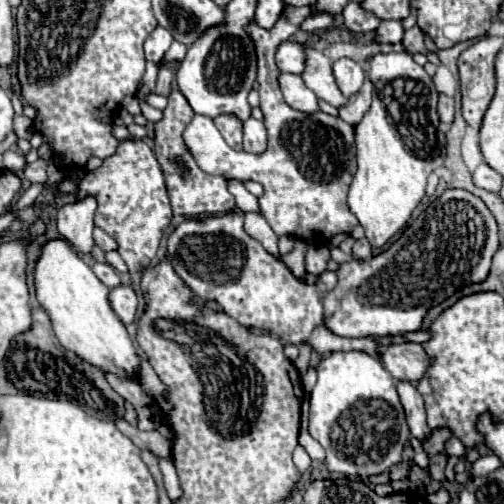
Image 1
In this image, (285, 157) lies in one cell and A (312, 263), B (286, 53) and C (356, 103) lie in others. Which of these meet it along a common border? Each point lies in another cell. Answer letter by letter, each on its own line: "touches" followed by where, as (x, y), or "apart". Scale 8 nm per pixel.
A: touches (320, 245)
B: touches (275, 54)
C: touches (346, 121)

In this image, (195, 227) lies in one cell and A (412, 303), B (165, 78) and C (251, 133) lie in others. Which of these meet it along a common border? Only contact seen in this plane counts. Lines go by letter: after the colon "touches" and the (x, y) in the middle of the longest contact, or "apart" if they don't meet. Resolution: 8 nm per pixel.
A: touches (325, 294)
B: apart
C: apart

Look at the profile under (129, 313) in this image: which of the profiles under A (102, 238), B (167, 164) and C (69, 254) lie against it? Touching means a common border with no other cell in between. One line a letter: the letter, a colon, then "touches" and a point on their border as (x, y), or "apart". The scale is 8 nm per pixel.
A: apart
B: apart
C: touches (113, 309)

